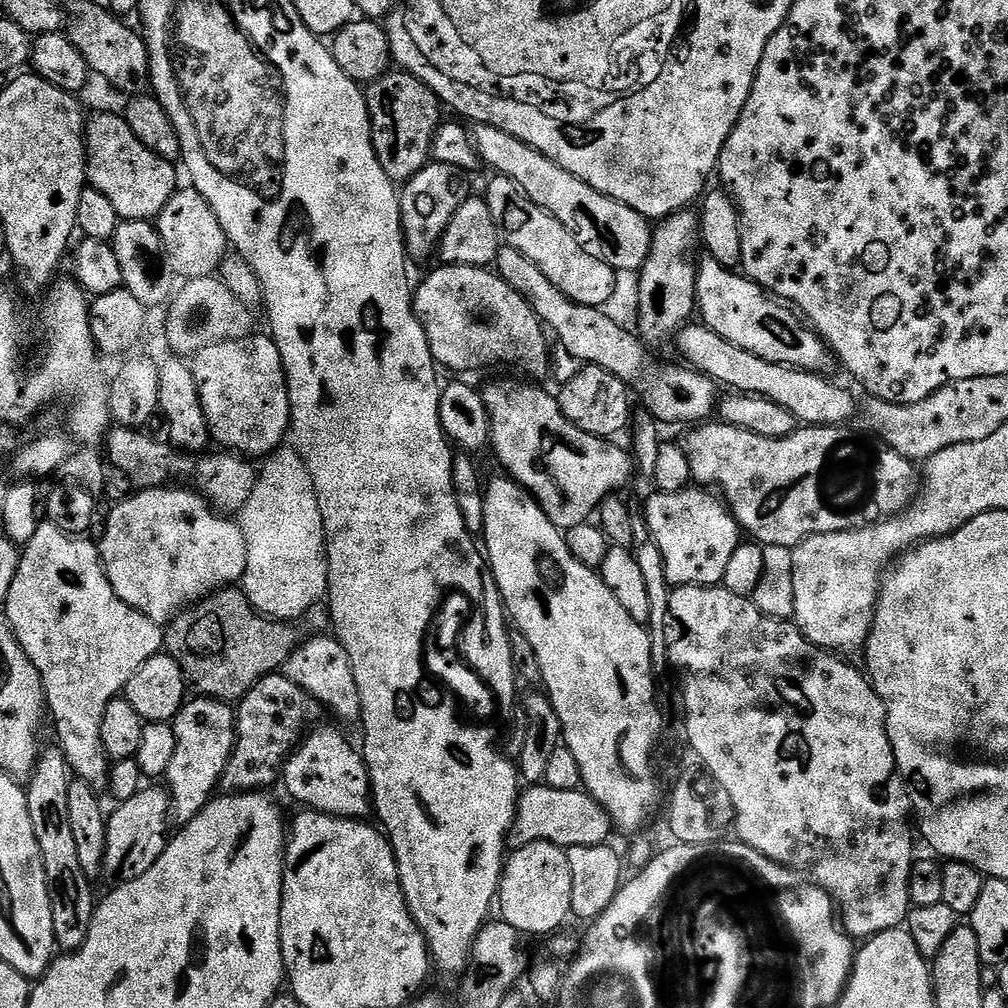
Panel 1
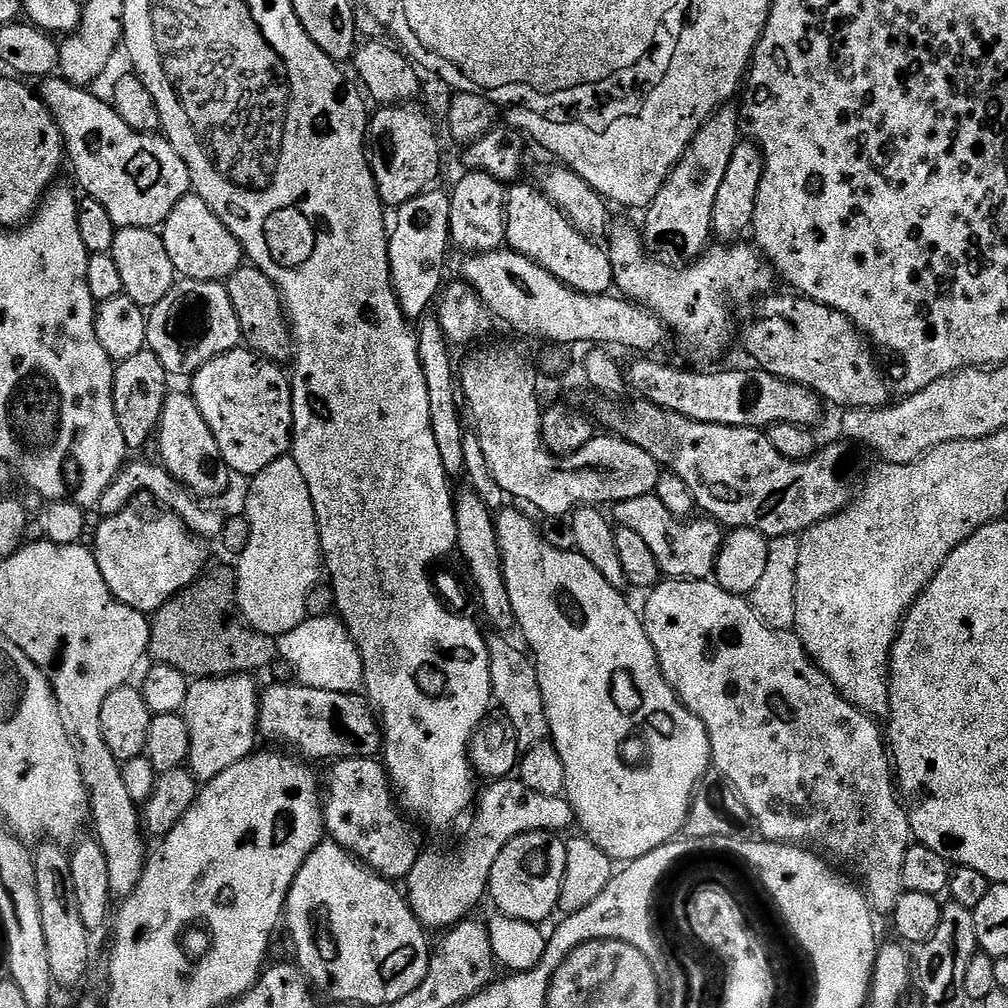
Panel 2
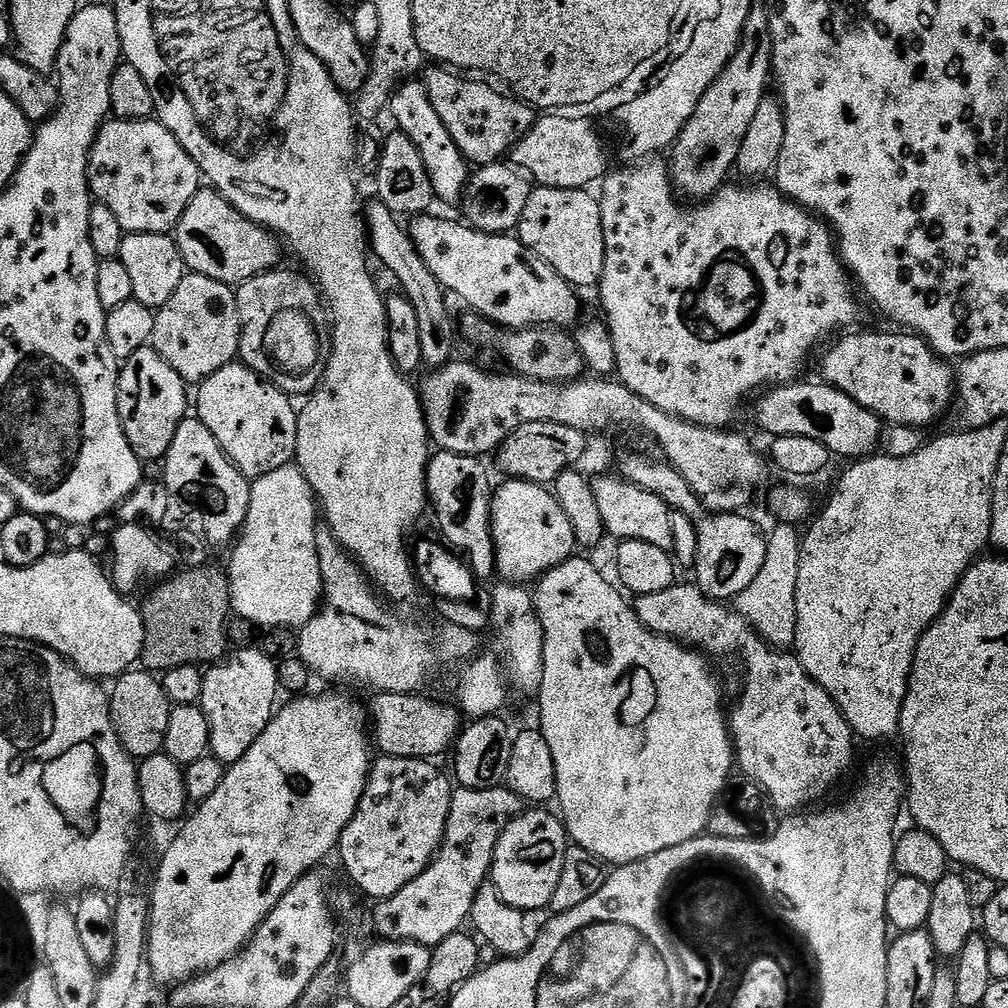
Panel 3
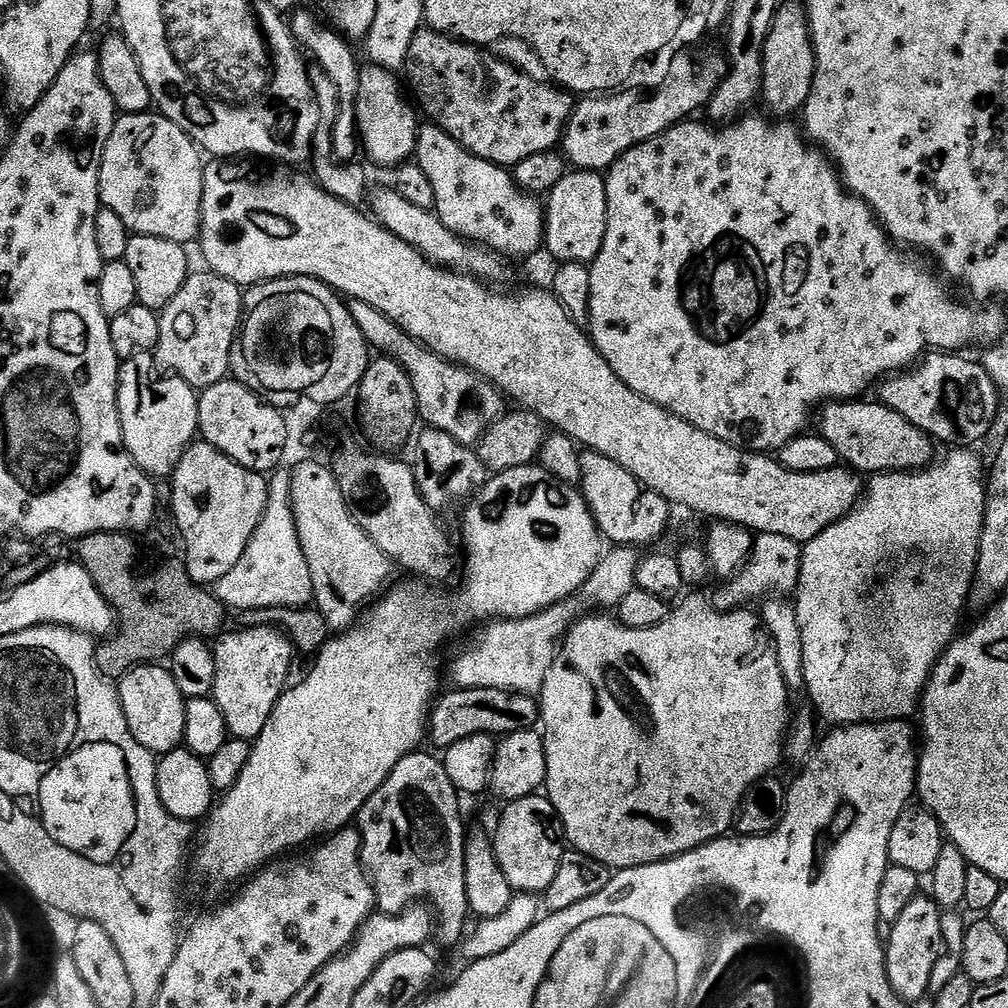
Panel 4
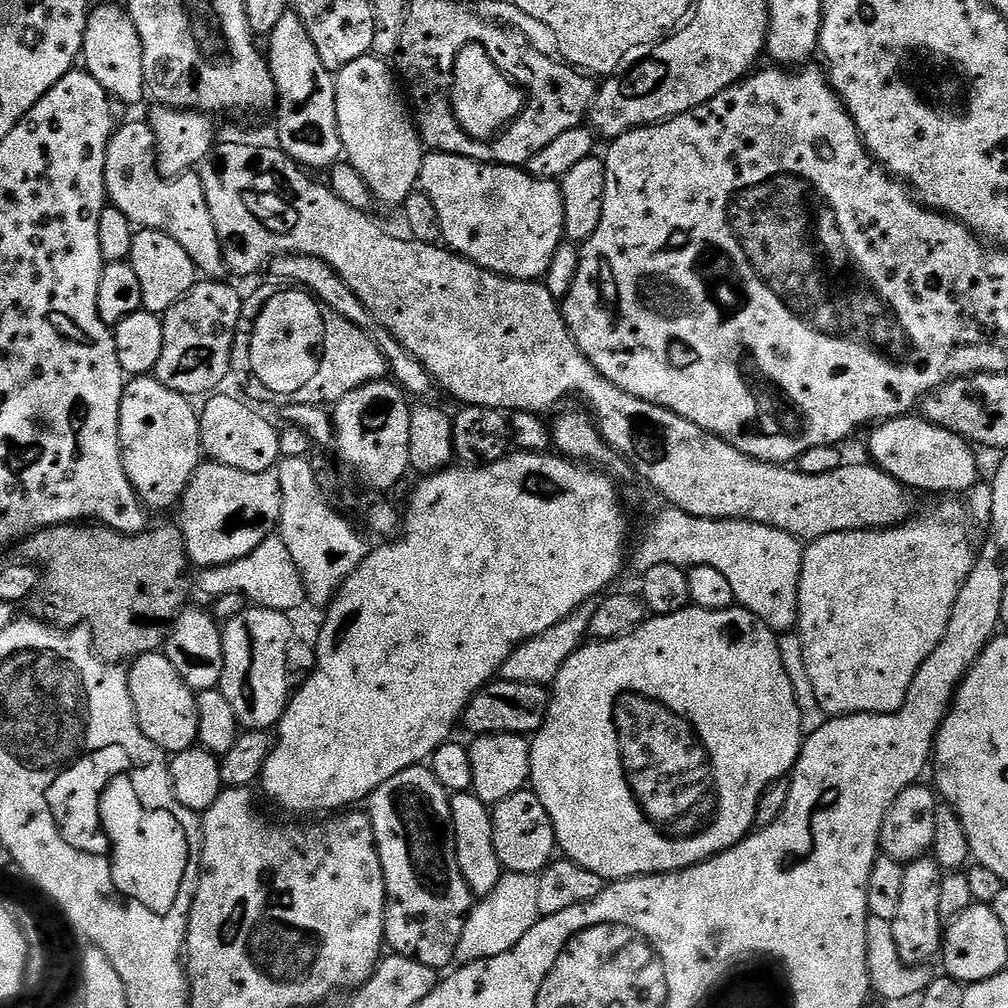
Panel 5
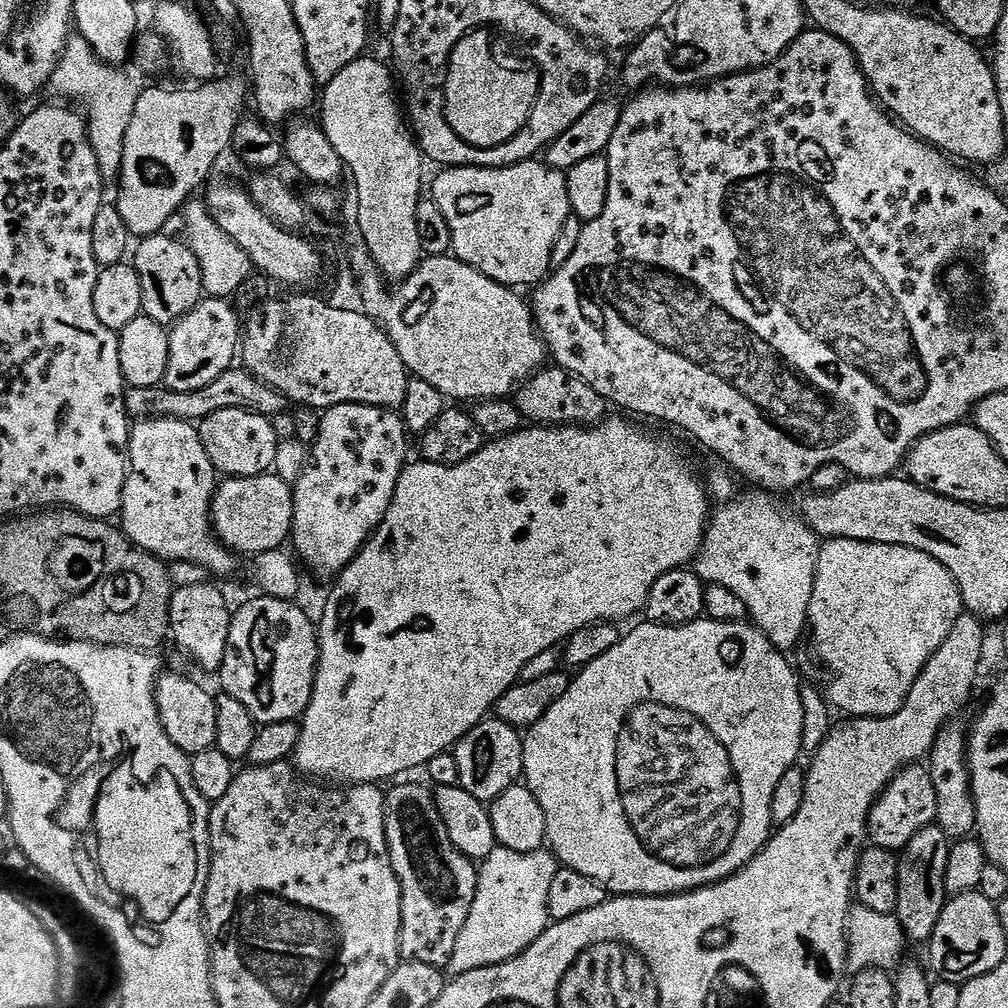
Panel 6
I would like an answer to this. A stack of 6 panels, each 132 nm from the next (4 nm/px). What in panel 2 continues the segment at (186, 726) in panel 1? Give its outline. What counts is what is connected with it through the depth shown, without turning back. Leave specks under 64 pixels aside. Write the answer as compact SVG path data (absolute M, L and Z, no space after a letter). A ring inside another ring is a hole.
M241 674L238 676L201 676L189 683L182 713L186 726L190 730L190 754L186 767L197 781L207 782L218 778L222 770L230 770L230 766L251 756L257 747L261 689L256 688L252 680L255 679L251 675Z

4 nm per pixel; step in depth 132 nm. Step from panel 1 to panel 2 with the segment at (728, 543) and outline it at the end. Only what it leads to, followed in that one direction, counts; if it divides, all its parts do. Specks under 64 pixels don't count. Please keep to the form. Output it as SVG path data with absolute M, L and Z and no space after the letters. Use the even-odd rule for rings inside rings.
M654 494L613 503L610 516L619 527L634 530L634 534L640 535L646 541L646 546L650 546L654 558L658 558L658 566L665 577L707 580L716 567L725 533L721 525L711 519L684 519L670 514L670 510L666 510L666 506L662 506L662 502Z

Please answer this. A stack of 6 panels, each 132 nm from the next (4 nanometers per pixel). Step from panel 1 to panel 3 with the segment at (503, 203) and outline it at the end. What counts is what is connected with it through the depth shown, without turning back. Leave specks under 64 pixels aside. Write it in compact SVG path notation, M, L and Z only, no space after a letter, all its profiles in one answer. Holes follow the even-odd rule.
M533 187L518 229L518 239L577 290L599 285L606 258L600 201L590 193L582 188Z

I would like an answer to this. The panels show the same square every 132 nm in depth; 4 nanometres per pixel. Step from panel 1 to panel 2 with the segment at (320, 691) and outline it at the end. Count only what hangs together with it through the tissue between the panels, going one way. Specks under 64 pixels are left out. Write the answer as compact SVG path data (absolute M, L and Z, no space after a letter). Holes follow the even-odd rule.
M309 615L294 630L278 640L278 656L292 667L297 681L314 690L360 692L364 686L364 667L360 652L339 615Z

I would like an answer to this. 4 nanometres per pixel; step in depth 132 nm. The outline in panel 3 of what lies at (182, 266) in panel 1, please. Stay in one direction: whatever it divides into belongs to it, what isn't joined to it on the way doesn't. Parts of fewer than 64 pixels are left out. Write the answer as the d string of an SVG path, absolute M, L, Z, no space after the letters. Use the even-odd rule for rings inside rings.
M201 187L186 206L174 229L174 239L185 269L214 278L229 286L239 286L245 280L269 271L268 240L270 236L258 224L252 224L211 187Z

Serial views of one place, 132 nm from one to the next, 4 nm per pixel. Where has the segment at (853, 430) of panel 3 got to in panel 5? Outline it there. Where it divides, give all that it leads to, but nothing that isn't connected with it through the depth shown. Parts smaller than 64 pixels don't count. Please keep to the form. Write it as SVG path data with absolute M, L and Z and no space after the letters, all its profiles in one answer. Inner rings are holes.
M909 414L899 416L897 420L885 420L875 425L868 434L871 463L909 490L917 488L920 492L960 494L956 492L970 491L980 476L976 456L972 453L973 445L919 415Z

